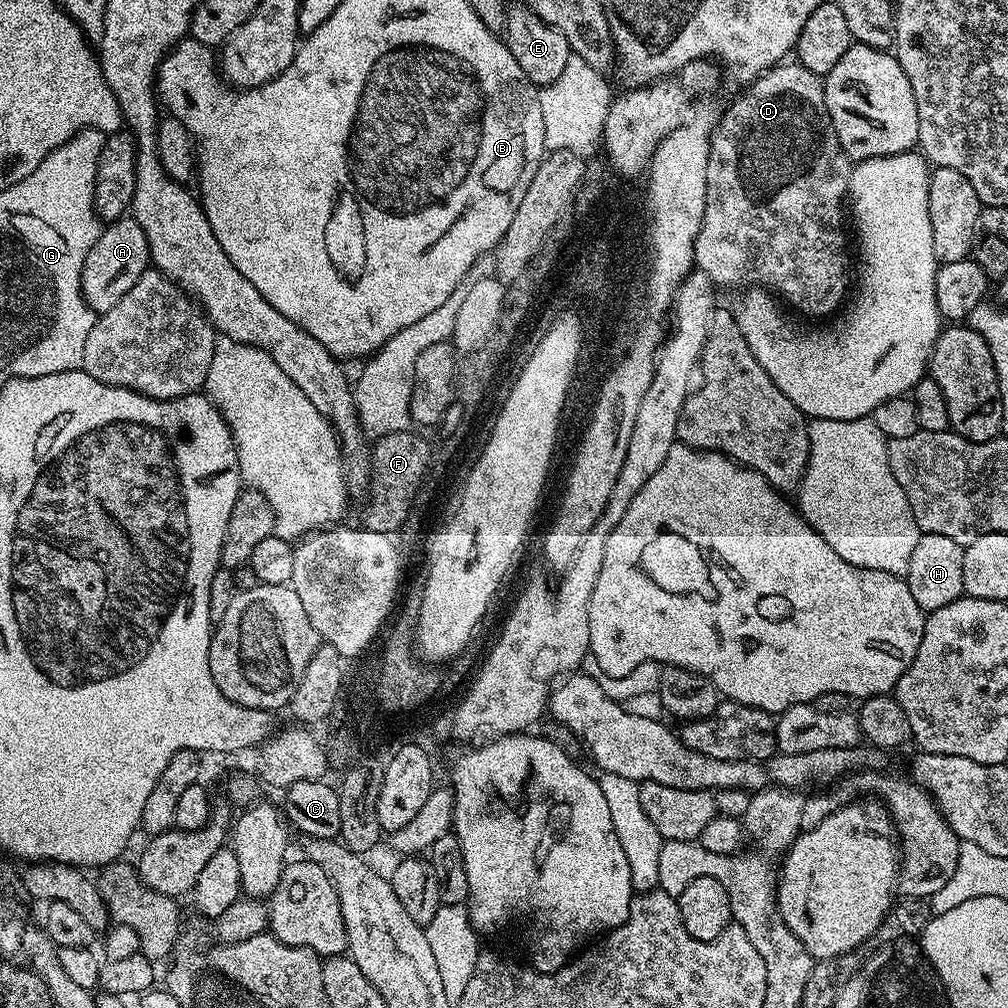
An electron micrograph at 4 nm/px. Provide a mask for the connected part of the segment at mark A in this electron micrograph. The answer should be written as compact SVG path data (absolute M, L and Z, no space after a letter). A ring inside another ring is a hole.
M125 214L119 220L111 221L101 231L100 237L94 242L90 254L86 254L86 260L80 271L80 292L84 300L93 312L99 314L110 310L142 274L149 271L148 243L146 234L131 215Z

